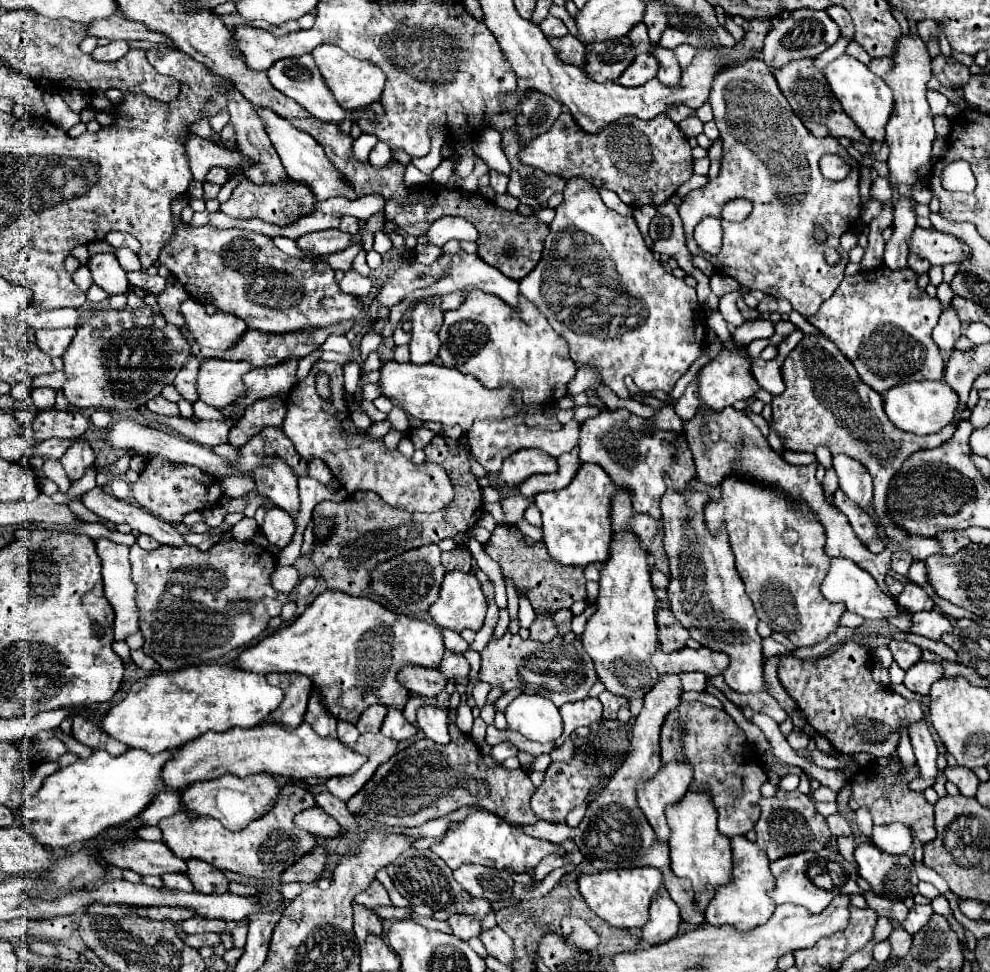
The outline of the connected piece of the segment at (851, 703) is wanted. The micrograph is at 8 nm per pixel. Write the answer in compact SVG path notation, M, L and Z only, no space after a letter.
M846 642L826 658L800 660L782 656L778 676L790 696L796 700L802 716L832 742L840 754L868 752L890 756L900 742L900 730L924 720L920 702L906 700L872 680L870 652L860 642Z

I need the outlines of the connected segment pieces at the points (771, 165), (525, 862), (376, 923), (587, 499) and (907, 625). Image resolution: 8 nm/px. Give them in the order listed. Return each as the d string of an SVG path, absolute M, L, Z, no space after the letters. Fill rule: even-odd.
M744 60L742 64L728 64L712 80L710 98L714 110L714 122L720 130L720 138L724 142L724 156L722 156L722 168L716 180L710 180L704 188L694 190L686 196L686 200L678 206L680 218L684 222L686 232L686 244L688 250L698 256L698 246L692 238L694 226L704 216L716 216L720 218L720 210L724 202L732 198L748 198L754 204L754 210L744 218L742 222L728 222L722 220L724 230L724 244L722 250L716 256L700 254L706 260L712 262L712 266L724 274L736 278L744 288L748 290L760 290L774 298L786 298L796 312L800 312L804 318L814 316L824 300L832 296L832 292L838 288L838 284L844 278L844 268L848 264L848 252L840 248L840 236L852 228L852 222L860 216L860 194L858 194L858 180L860 180L860 166L856 158L852 158L846 148L838 144L836 138L812 138L812 132L808 132L800 118L792 112L788 100L778 88L778 82L774 74L764 66L762 60ZM824 154L838 154L844 162L850 164L850 174L844 180L828 180L820 172L820 158ZM814 222L820 222L824 230L828 232L826 242L816 244L812 238L812 226ZM828 248L834 248L840 254L840 262L830 266L824 260L824 252Z
M472 808L468 816L462 822L458 822L454 828L446 830L440 842L432 844L430 850L438 854L452 870L456 870L456 866L462 864L482 864L500 870L510 870L510 872L532 872L538 866L538 862L550 854L566 856L566 850L560 844L532 838L524 834L520 828L508 824L506 820L482 808Z
M354 904L354 934L360 942L360 946L366 942L366 936L370 936L370 934L382 936L380 918L360 904Z
M582 464L568 488L556 492L542 492L534 498L536 508L542 514L542 540L548 554L562 566L580 566L592 562L604 562L608 558L608 542L612 540L612 528L608 526L610 496L616 486L610 476L598 464Z
M900 612L898 616L888 618L886 622L888 622L890 626L896 626L898 630L904 630L904 632L908 632L908 630L912 628L912 616L910 616L910 612Z

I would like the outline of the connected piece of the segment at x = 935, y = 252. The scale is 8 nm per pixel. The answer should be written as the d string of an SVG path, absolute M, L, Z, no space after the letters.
M914 228L908 240L908 250L924 260L930 260L930 264L938 264L938 266L960 262L968 256L968 246L964 246L964 242L960 242L950 234L938 232L934 228L930 230Z

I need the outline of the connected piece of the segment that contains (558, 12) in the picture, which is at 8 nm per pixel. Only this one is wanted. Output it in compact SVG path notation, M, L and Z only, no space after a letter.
M552 5L549 9L549 15L560 18L567 26L569 33L573 36L578 36L578 30L575 26L575 22L564 6Z

